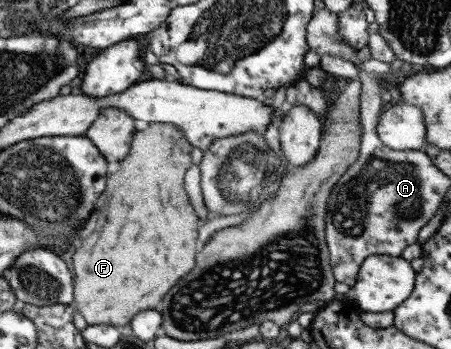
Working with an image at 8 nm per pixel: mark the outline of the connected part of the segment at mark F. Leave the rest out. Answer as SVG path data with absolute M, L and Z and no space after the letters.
M149 124L146 129L136 130L131 138L131 149L129 153L120 160L120 167L117 172L113 173L106 179L105 203L103 207L97 211L97 221L95 225L85 233L81 247L75 251L73 255L73 271L74 276L74 299L73 307L75 311L79 312L87 321L87 325L109 325L115 327L122 327L131 325L131 319L140 312L147 311L147 309L158 309L157 305L161 304L161 299L165 297L165 293L173 288L173 285L195 267L196 257L195 249L197 249L198 229L201 226L200 219L196 215L196 211L189 205L187 199L187 192L184 186L184 179L187 170L192 166L191 162L192 145L185 137L185 134L173 124Z

